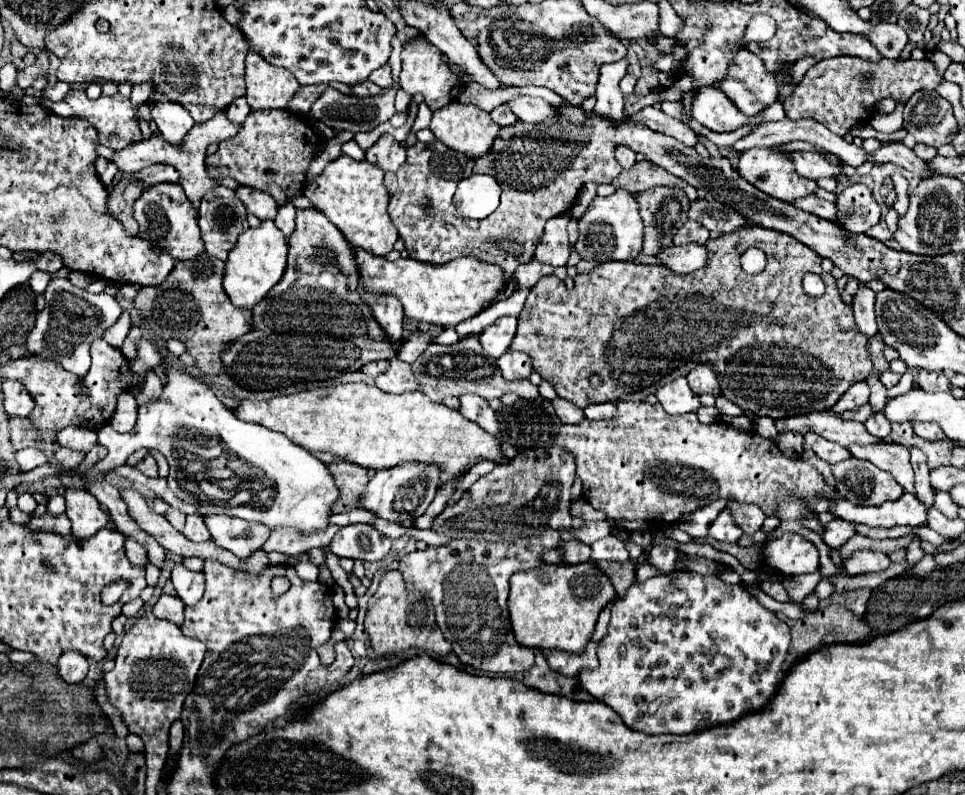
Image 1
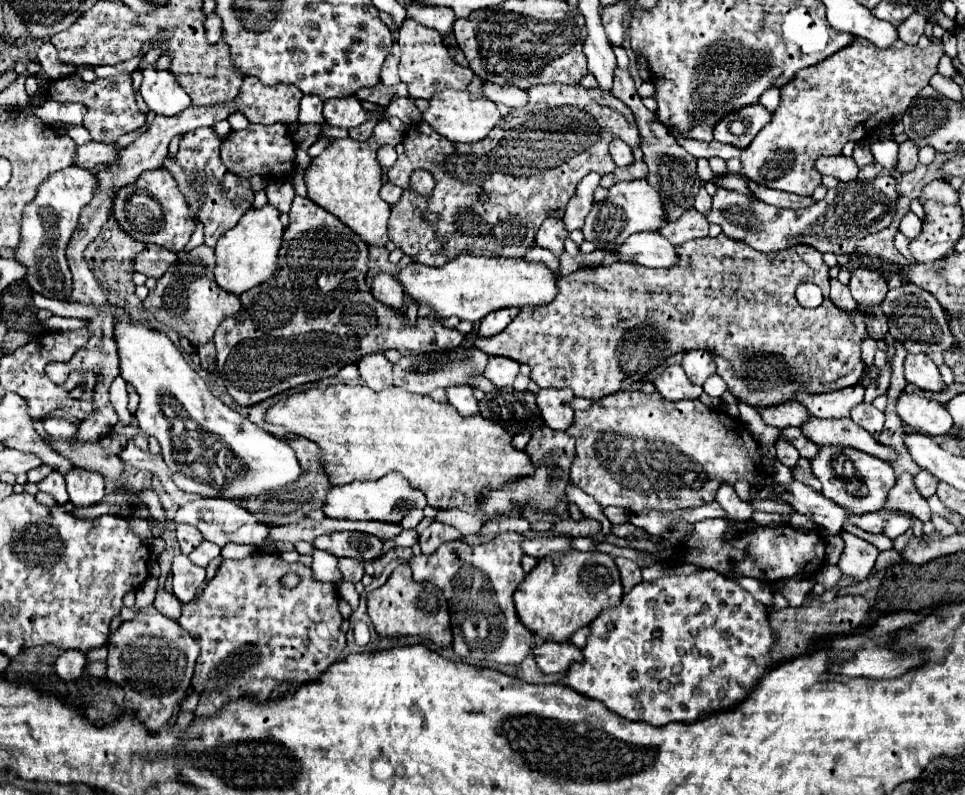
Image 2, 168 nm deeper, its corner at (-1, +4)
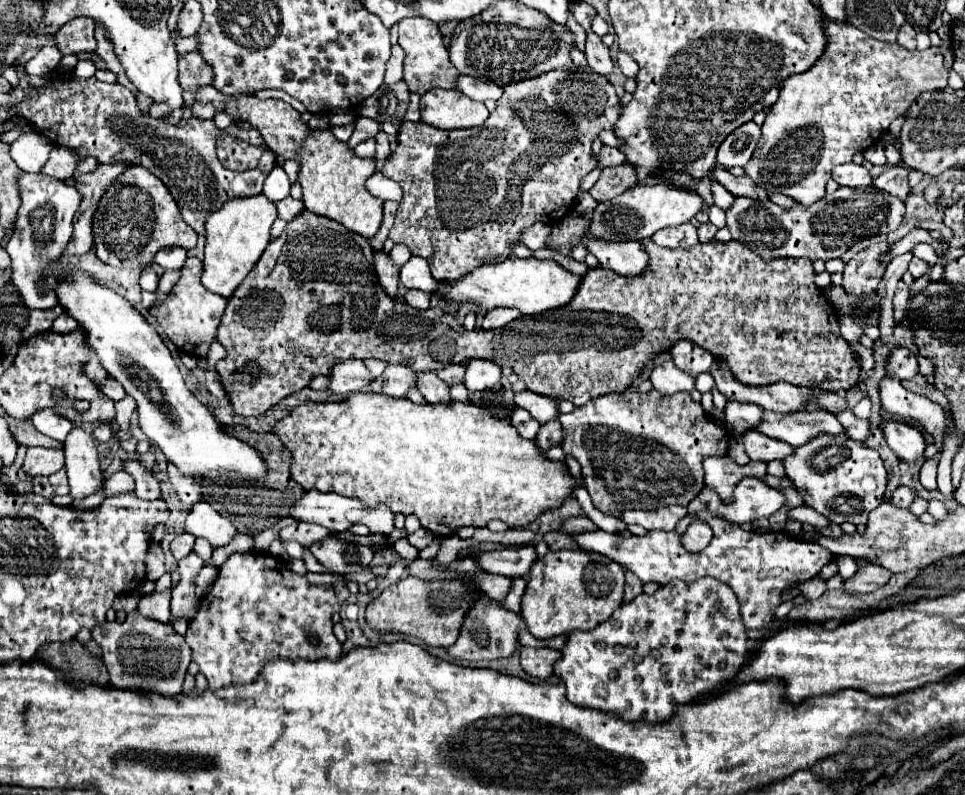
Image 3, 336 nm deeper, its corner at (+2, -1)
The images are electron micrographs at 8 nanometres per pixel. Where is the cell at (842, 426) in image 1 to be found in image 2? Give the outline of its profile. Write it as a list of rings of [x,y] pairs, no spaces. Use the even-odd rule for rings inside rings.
[[[784,402],[784,404],[776,404],[774,408],[762,408],[760,416],[768,426],[774,426],[778,430],[782,430],[786,426],[804,424],[810,418],[806,408],[796,402]]]

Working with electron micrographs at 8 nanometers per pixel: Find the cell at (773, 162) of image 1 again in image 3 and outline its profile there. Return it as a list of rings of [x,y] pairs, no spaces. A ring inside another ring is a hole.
[[[825,17],[827,49],[821,59],[805,73],[785,79],[777,103],[767,111],[763,135],[755,147],[751,161],[745,165],[745,175],[759,187],[773,193],[783,193],[801,205],[813,205],[825,195],[825,185],[831,179],[831,169],[839,163],[849,163],[857,151],[871,147],[889,125],[901,117],[915,97],[923,91],[939,91],[947,87],[947,69],[939,47],[925,51],[907,51],[899,43],[885,43],[865,35],[853,25],[833,25]]]

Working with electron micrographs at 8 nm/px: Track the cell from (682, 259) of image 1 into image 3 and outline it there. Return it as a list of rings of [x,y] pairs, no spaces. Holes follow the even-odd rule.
[[[587,237],[585,247],[597,257],[601,267],[615,271],[621,277],[637,277],[649,265],[649,255],[639,241],[607,243],[607,241],[593,241]]]

